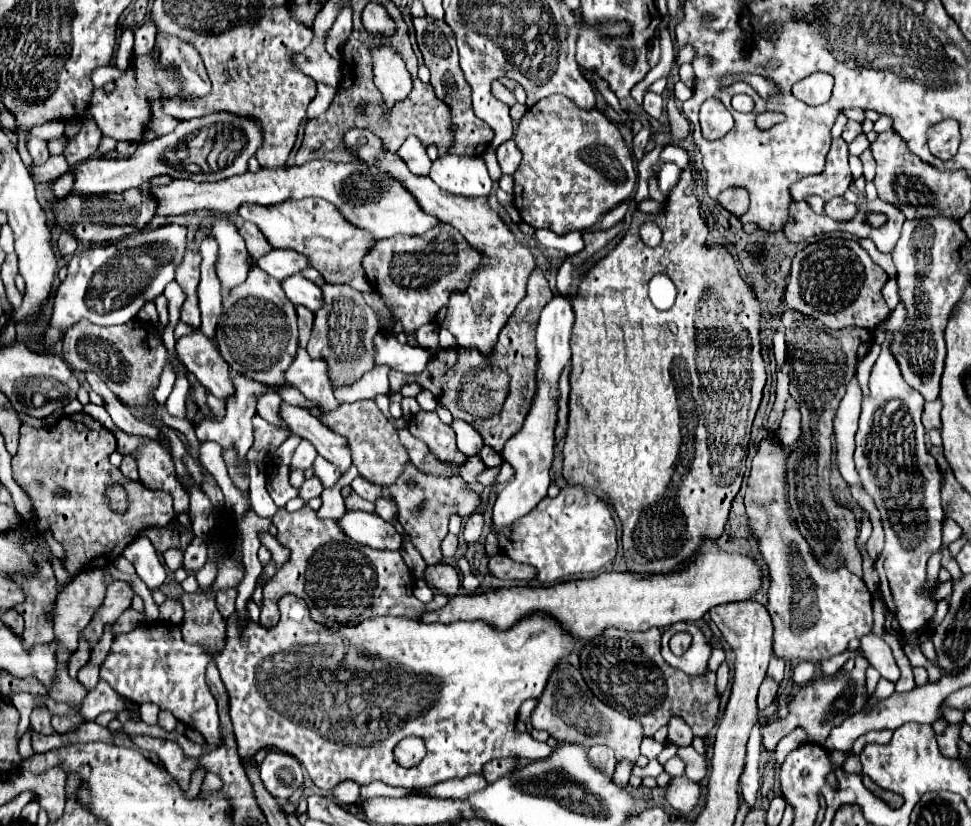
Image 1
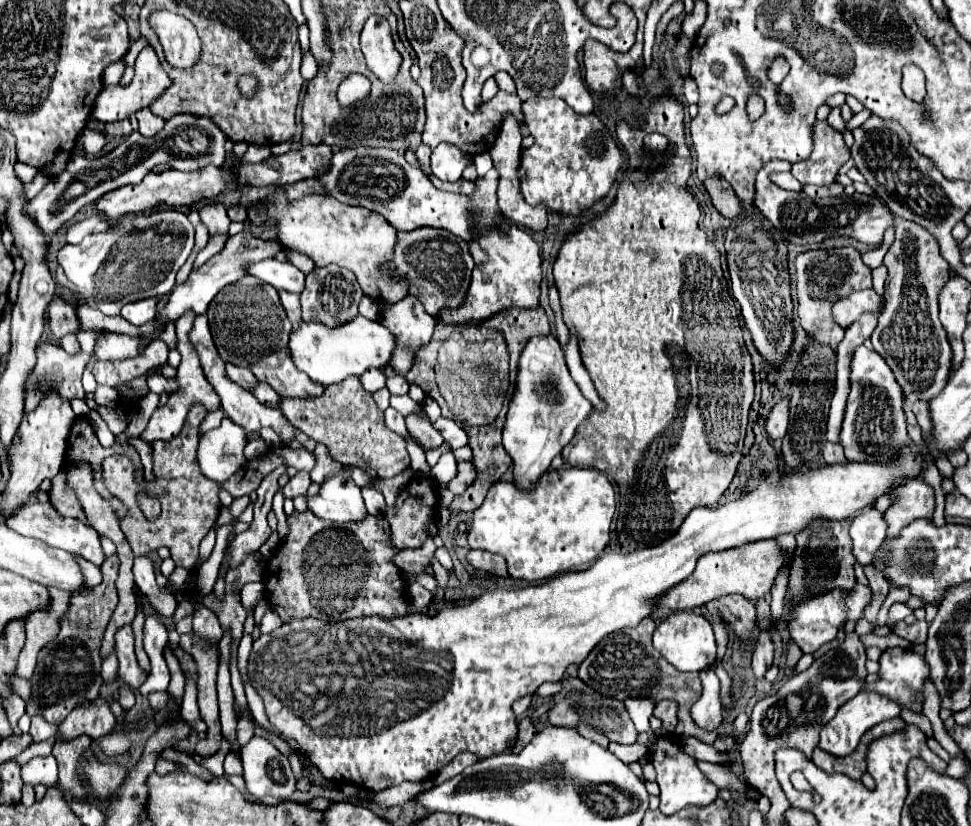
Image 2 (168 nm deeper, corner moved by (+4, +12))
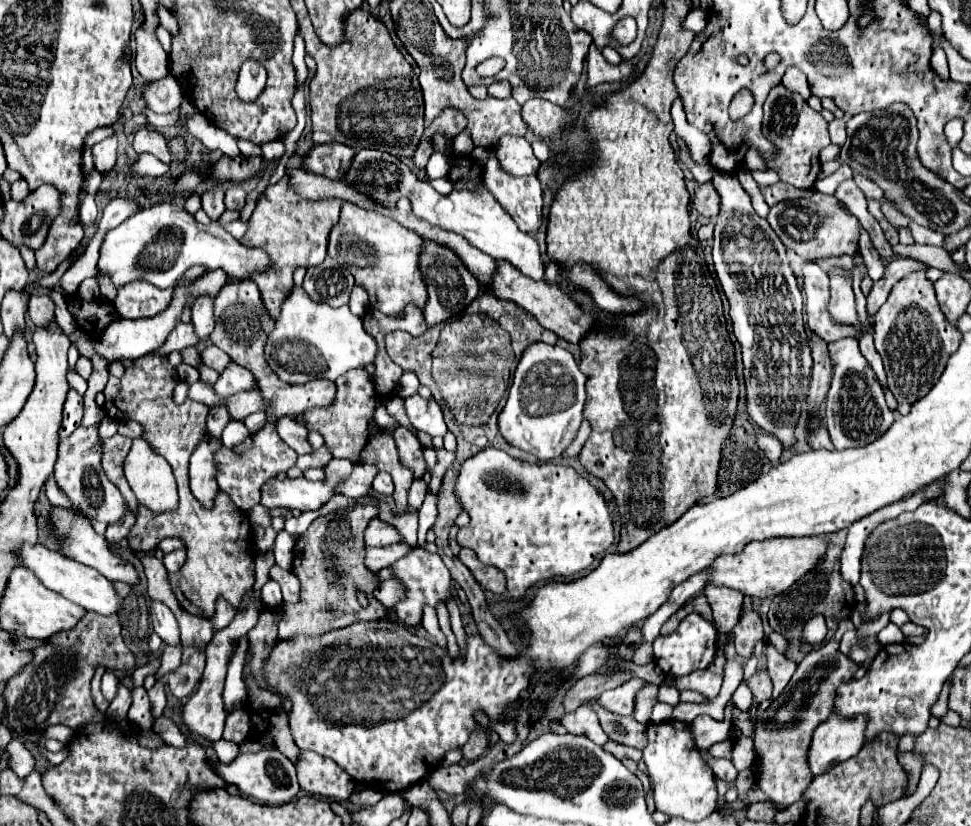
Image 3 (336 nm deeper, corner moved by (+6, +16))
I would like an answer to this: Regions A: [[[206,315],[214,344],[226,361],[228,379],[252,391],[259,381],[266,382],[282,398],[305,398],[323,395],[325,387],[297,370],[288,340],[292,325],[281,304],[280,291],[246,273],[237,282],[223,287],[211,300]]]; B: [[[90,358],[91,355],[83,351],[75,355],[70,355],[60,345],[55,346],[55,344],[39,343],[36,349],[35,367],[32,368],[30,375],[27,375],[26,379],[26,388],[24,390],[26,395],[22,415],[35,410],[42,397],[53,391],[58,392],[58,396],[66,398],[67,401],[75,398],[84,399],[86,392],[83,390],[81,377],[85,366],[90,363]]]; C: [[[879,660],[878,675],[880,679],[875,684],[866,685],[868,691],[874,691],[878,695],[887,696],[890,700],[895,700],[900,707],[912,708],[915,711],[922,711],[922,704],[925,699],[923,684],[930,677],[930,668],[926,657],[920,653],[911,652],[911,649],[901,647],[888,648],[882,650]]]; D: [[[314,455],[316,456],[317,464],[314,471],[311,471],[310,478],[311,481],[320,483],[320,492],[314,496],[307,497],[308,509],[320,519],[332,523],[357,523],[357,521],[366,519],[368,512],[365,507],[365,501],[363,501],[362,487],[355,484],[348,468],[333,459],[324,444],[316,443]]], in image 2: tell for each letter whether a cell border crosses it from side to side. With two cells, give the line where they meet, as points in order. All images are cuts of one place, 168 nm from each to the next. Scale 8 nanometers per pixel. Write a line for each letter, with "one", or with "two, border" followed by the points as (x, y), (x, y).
A: two, border (226, 363), (230, 362), (246, 367), (259, 380)
B: one
C: one
D: two, border (347, 468), (329, 475), (320, 483)

